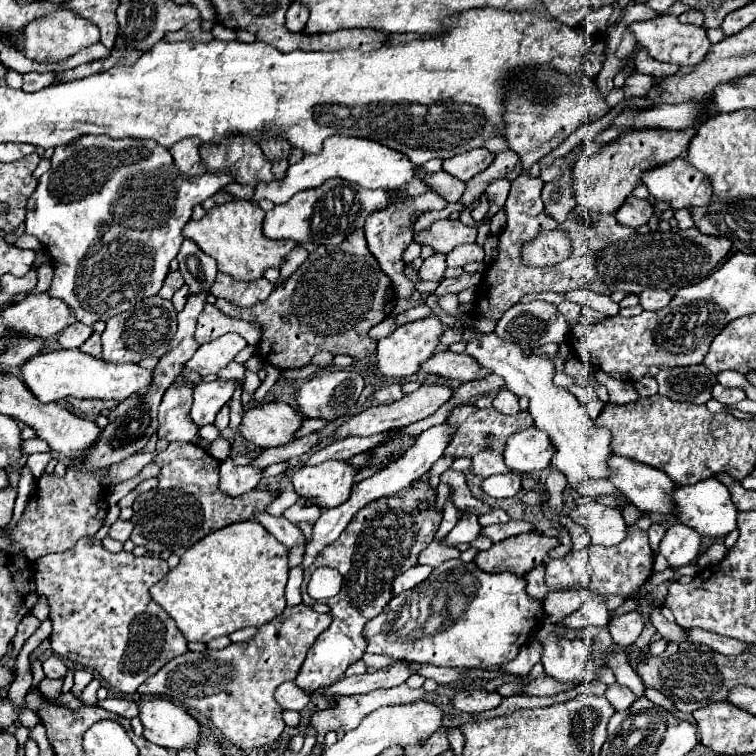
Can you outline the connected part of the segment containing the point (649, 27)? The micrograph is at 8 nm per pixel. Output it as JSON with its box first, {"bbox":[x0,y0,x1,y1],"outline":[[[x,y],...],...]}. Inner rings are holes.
{"bbox":[628,15,712,67],"outline":[[[658,15],[658,17],[648,19],[648,21],[630,23],[628,29],[634,35],[634,39],[648,51],[648,55],[652,59],[664,61],[664,63],[674,63],[674,65],[680,65],[680,67],[698,65],[706,57],[706,53],[712,45],[706,37],[704,27],[684,25],[684,23],[680,23],[680,19],[676,15]]]}

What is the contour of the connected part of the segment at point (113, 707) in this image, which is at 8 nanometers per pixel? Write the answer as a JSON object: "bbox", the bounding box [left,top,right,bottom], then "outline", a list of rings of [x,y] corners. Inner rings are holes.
{"bbox":[98,698,139,719],"outline":[[[108,698],[103,701],[98,701],[98,706],[128,719],[138,716],[139,713],[138,703],[133,700]]]}

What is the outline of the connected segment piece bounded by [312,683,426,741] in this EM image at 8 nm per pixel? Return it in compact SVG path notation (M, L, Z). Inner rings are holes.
M406 683L390 687L390 689L378 689L370 691L366 695L352 695L352 697L342 697L336 707L326 709L316 713L312 717L312 725L318 731L318 741L324 741L326 731L338 731L342 729L344 733L358 727L360 721L376 711L378 707L384 705L406 705L406 703L416 703L424 699L426 691L424 689L410 689Z

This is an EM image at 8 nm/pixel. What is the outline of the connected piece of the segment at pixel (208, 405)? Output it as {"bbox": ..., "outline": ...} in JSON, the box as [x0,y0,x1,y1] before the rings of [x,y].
{"bbox":[190,379,238,427],"outline":[[[224,379],[200,383],[198,387],[194,387],[194,405],[190,411],[192,421],[198,427],[214,423],[218,411],[230,401],[236,389],[238,389],[238,381],[224,381]]]}

